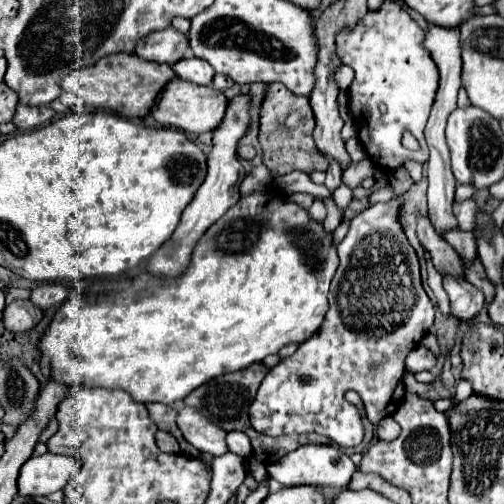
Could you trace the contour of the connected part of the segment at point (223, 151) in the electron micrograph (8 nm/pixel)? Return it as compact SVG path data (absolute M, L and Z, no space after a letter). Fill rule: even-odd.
M241 93L235 99L231 99L221 125L213 131L213 149L207 155L207 177L205 177L205 181L197 189L193 201L185 207L175 233L153 253L153 257L151 257L149 265L147 265L149 273L165 275L165 277L175 277L181 271L185 271L185 267L189 265L191 251L193 251L197 239L229 207L233 207L233 203L237 203L237 199L239 199L239 183L245 177L245 169L237 161L237 143L249 131L249 123L251 123L251 95Z

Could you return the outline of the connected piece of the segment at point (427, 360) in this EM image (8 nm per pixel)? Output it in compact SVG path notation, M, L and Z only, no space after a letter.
M417 345L415 349L411 349L409 355L405 357L405 369L407 369L407 373L413 373L413 375L419 371L433 369L435 363L437 363L435 355L429 349L425 349L423 345Z

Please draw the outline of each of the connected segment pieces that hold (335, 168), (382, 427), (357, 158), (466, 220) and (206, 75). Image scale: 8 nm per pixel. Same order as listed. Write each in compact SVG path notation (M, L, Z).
M329 159L329 169L327 169L327 179L325 179L325 187L333 193L337 187L341 185L341 167L335 159Z
M385 417L385 419L377 425L377 437L379 437L379 439L389 441L389 439L395 439L397 435L399 435L399 427L397 427L397 423L395 423L393 417Z
M357 137L347 140L345 146L353 163L360 162L367 157L365 148Z
M465 199L465 201L453 201L453 215L459 223L459 227L463 227L465 231L475 233L477 223L475 223L475 213L477 213L477 203L473 199Z
M197 57L177 61L173 65L173 71L177 73L177 77L191 81L191 83L197 83L197 85L211 85L211 79L215 75L213 67L207 61L197 59Z

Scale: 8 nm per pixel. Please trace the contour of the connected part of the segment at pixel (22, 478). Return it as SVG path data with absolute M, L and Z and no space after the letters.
M45 453L41 457L31 457L29 461L25 461L19 473L19 495L33 497L59 491L65 487L75 469L75 459L69 459L67 455Z

